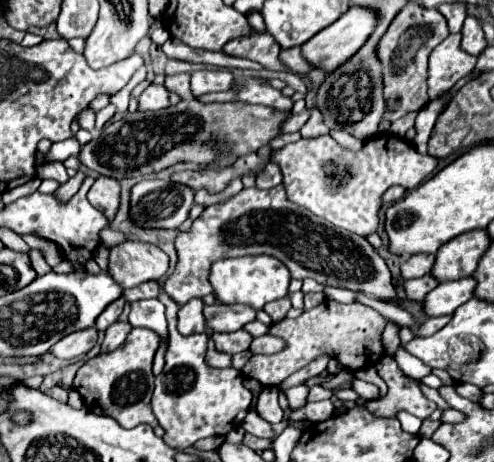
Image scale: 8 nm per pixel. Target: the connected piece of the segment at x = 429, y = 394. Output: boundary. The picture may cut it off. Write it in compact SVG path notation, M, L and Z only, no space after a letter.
M418 381L418 382L420 382L420 388L421 388L423 394L426 396L426 398L435 402L439 409L441 409L441 410L451 409L451 407L440 396L438 390L426 386L421 381Z

